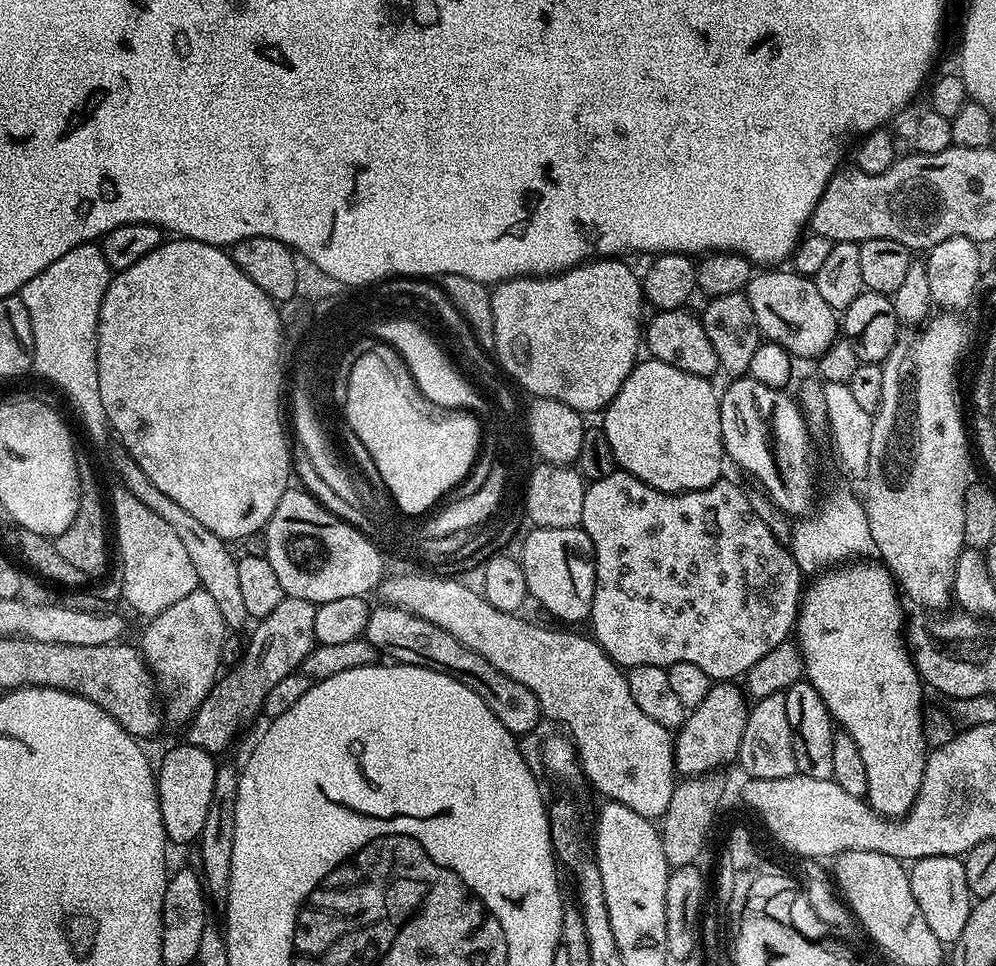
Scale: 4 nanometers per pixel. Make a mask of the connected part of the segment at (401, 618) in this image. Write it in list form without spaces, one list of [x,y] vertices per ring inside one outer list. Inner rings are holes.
[[[381,603],[380,608],[373,607],[368,614],[366,630],[363,639],[369,640],[377,650],[384,652],[385,657],[401,664],[413,664],[423,668],[433,668],[439,672],[450,674],[458,682],[470,686],[490,710],[494,710],[494,718],[506,726],[506,730],[517,738],[523,738],[527,732],[536,728],[536,723],[542,720],[540,703],[538,698],[522,682],[514,682],[514,678],[506,678],[502,670],[494,670],[482,654],[478,654],[472,648],[467,648],[458,638],[454,638],[446,630],[426,622],[413,612],[407,612],[401,608],[394,608],[391,604]]]

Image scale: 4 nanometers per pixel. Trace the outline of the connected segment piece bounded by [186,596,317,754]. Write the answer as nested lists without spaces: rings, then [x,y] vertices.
[[[285,596],[271,614],[266,614],[266,618],[258,621],[252,637],[248,640],[244,661],[228,677],[225,675],[217,679],[210,694],[206,694],[202,706],[198,706],[198,710],[188,721],[187,743],[207,752],[220,754],[220,751],[239,734],[243,724],[250,723],[252,716],[261,715],[264,699],[266,694],[270,694],[270,689],[278,682],[282,682],[282,678],[297,671],[306,654],[310,654],[310,650],[316,647],[314,638],[316,609],[317,605],[311,604],[306,598]]]

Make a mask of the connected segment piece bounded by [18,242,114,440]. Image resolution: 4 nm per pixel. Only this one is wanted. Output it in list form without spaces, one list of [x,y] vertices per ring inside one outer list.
[[[93,242],[62,254],[58,262],[50,262],[42,274],[30,278],[18,293],[30,314],[30,326],[34,326],[35,375],[45,376],[72,399],[73,406],[80,408],[89,434],[96,440],[110,436],[98,390],[98,314],[113,275],[99,243]]]

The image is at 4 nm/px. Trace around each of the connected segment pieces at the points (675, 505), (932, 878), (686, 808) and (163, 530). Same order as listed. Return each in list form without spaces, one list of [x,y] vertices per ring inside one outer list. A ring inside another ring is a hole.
[[[618,470],[606,478],[591,481],[585,487],[580,527],[590,538],[596,555],[596,589],[592,599],[590,632],[607,656],[621,668],[627,670],[643,664],[668,668],[678,662],[690,662],[690,666],[698,666],[698,670],[702,670],[702,674],[706,674],[709,681],[735,681],[749,672],[760,658],[765,657],[793,635],[802,595],[800,567],[794,562],[791,551],[780,545],[769,527],[754,514],[745,490],[736,484],[731,484],[727,478],[715,480],[709,488],[693,492],[663,492],[654,490],[649,484],[634,478],[628,472]]]
[[[959,856],[922,857],[911,865],[908,872],[910,890],[914,890],[914,902],[918,902],[918,910],[922,910],[922,918],[926,918],[926,926],[934,933],[940,943],[951,946],[958,938],[962,938],[962,929],[966,927],[966,918],[970,918],[970,910],[974,903],[971,890],[966,886],[966,870],[963,859]]]
[[[715,770],[703,775],[689,775],[677,783],[674,794],[670,798],[670,806],[659,825],[662,850],[666,854],[666,862],[673,869],[684,867],[687,864],[695,865],[700,860],[698,858],[704,852],[704,843],[708,840],[708,831],[711,830],[712,823],[716,820],[716,811],[719,810],[720,799],[724,796],[724,776],[722,773],[724,772]]]
[[[117,486],[110,496],[110,516],[114,521],[114,544],[120,547],[120,560],[124,563],[124,573],[121,574],[120,580],[124,583],[124,600],[136,612],[141,612],[144,618],[156,616],[166,606],[174,606],[178,598],[186,598],[198,587],[194,562],[190,562],[190,554],[186,554],[186,546],[182,546],[178,534],[170,528],[154,512],[146,502],[142,502],[136,495],[128,491],[123,486]]]

